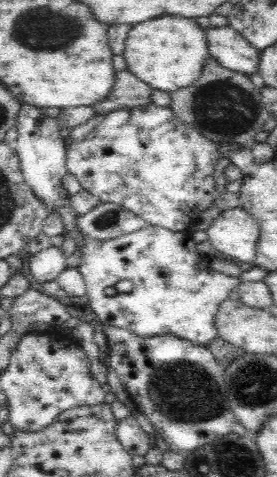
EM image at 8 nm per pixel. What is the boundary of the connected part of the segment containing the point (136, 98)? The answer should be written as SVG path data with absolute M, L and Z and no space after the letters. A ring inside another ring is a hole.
M117 72L111 92L95 104L94 110L104 116L119 109L132 109L151 103L151 90L145 82L139 82L131 72Z

